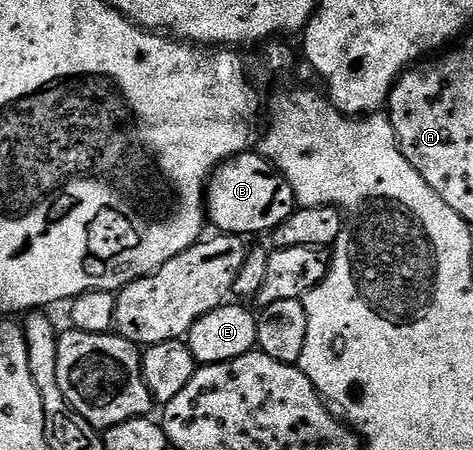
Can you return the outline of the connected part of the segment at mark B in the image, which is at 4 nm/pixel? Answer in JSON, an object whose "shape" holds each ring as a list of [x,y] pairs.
{"shape":[[[247,150],[231,160],[226,160],[210,177],[206,190],[206,211],[211,225],[215,224],[217,231],[222,234],[251,238],[257,232],[273,233],[282,223],[294,213],[296,201],[292,186],[279,174],[277,168],[265,156],[254,150]]]}

